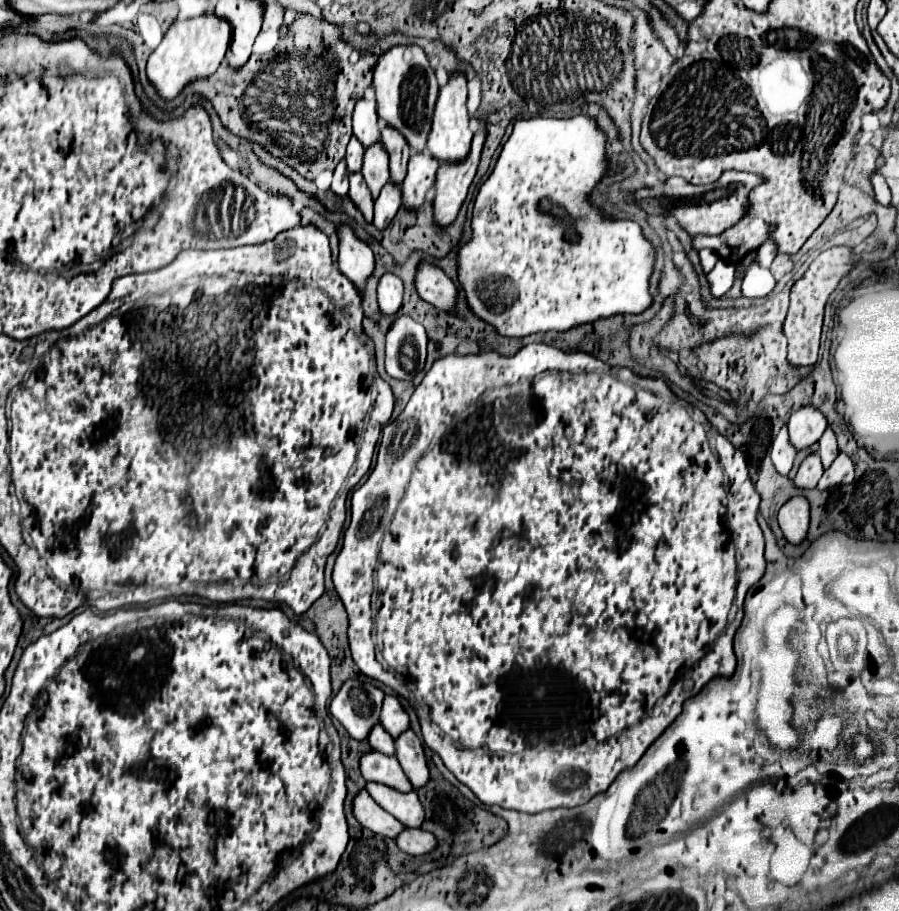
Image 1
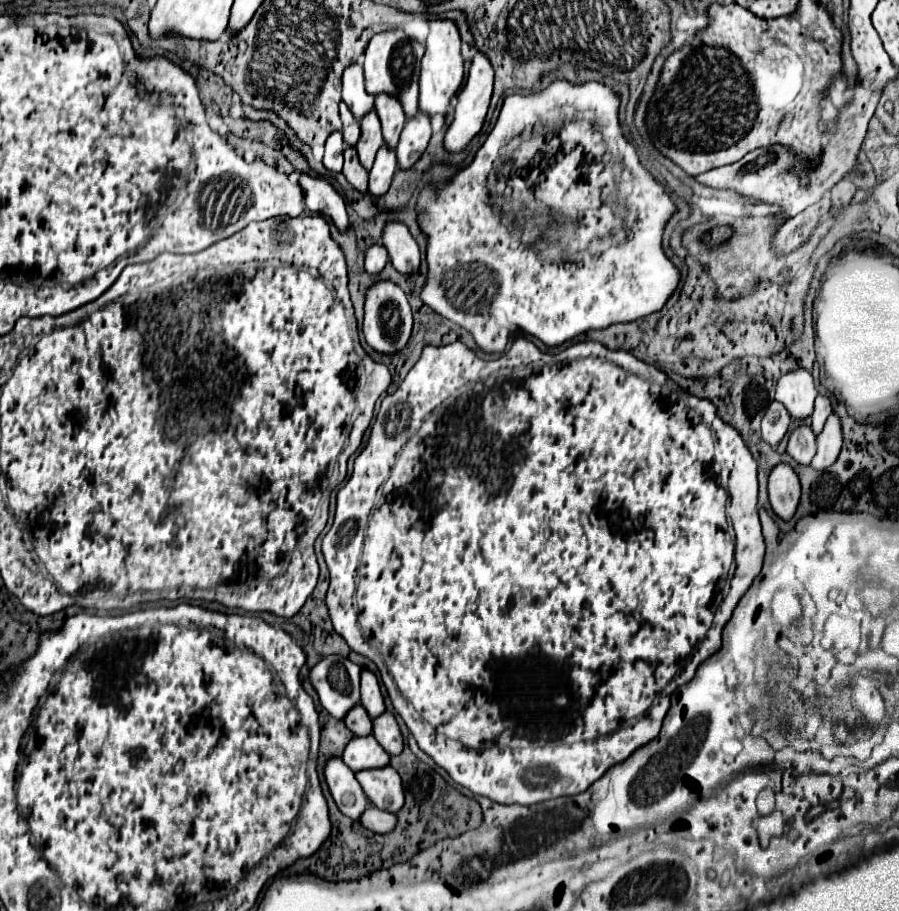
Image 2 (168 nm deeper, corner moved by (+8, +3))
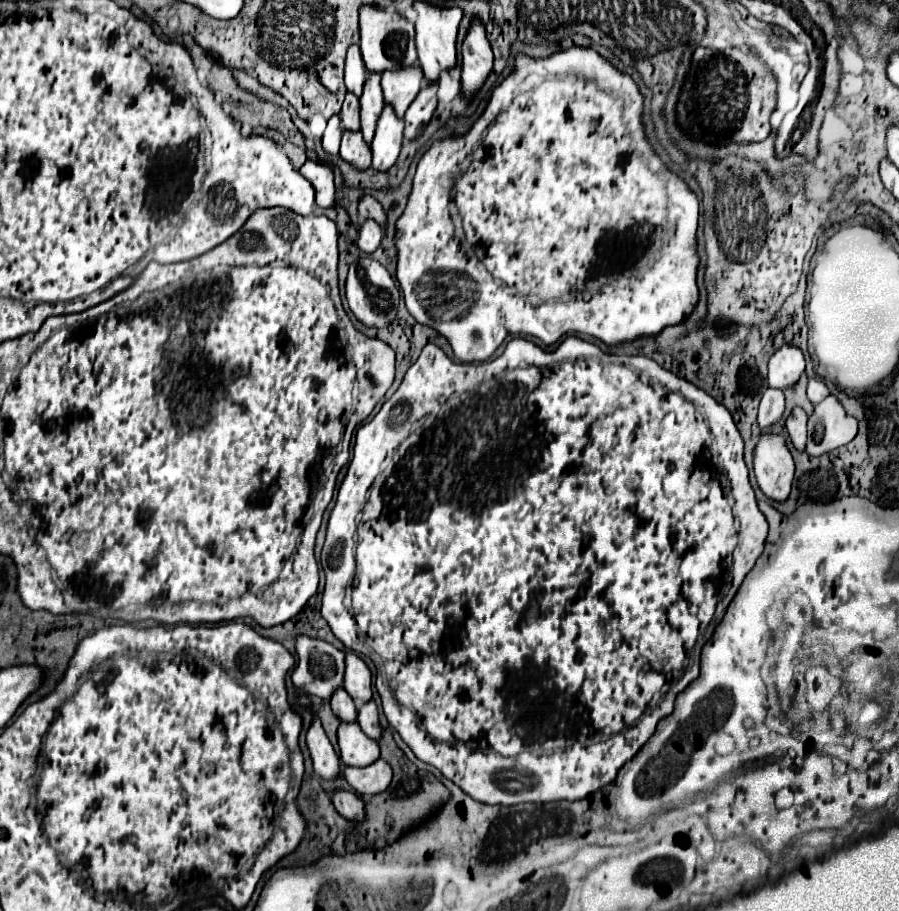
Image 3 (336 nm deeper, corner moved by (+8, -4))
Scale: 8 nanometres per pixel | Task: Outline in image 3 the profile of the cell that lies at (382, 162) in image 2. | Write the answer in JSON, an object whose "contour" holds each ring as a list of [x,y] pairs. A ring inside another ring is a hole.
{"contour":[[[385,106],[379,116],[373,146],[371,146],[373,168],[377,172],[387,172],[397,162],[401,144],[403,144],[403,120],[399,120],[393,114],[393,110]]]}

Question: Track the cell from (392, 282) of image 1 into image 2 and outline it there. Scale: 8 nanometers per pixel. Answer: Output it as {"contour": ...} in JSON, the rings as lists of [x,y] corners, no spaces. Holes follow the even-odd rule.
{"contour":[[[371,245],[365,251],[365,269],[369,275],[377,275],[387,263],[387,249],[383,245]]]}

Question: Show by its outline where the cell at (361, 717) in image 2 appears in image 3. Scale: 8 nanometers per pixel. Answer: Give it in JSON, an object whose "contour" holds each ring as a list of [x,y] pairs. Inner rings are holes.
{"contour":[[[337,690],[333,694],[331,708],[333,708],[333,714],[339,720],[353,720],[355,722],[355,718],[357,718],[357,706],[355,706],[353,698],[345,690]]]}

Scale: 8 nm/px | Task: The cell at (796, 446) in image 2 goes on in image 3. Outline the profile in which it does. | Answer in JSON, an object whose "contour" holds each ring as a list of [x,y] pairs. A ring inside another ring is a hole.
{"contour":[[[795,408],[793,414],[787,418],[787,432],[793,442],[793,446],[801,452],[805,452],[807,444],[807,414],[801,408]]]}

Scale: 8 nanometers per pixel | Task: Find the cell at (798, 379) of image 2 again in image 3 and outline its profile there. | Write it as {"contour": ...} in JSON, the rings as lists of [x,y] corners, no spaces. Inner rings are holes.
{"contour":[[[783,346],[769,360],[769,386],[791,390],[805,372],[805,356],[795,346]]]}

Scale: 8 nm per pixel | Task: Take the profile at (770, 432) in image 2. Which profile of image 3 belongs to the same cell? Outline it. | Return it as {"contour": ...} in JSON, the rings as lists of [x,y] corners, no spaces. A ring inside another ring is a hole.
{"contour":[[[767,388],[759,404],[759,418],[757,418],[759,428],[769,430],[773,424],[777,424],[783,418],[783,412],[785,412],[783,392],[775,388]]]}

